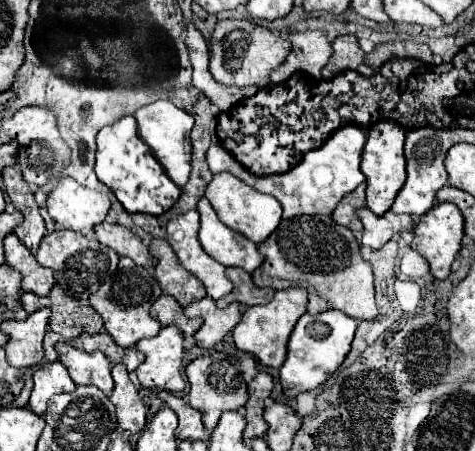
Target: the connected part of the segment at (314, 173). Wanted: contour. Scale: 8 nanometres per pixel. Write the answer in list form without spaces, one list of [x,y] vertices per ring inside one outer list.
[[[347,124],[333,132],[333,136],[317,150],[311,150],[303,156],[303,160],[291,168],[285,174],[269,174],[269,176],[253,176],[247,168],[241,168],[237,160],[233,160],[231,152],[221,148],[221,144],[213,144],[207,152],[207,162],[213,174],[217,172],[231,172],[233,176],[241,178],[249,186],[253,186],[259,192],[275,196],[283,206],[283,218],[293,216],[325,216],[331,214],[333,208],[341,202],[341,198],[349,192],[353,192],[361,182],[365,182],[365,176],[359,168],[361,164],[361,152],[365,146],[367,134],[363,128],[357,128],[353,124]]]

